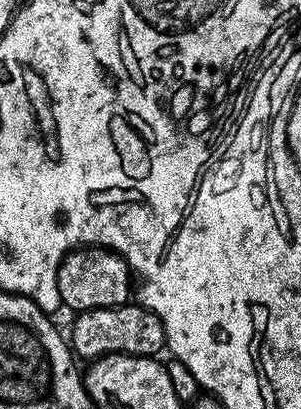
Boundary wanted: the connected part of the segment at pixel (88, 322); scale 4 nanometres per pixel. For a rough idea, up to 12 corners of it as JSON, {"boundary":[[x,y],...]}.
{"boundary":[[138,303],[85,309],[71,325],[76,358],[158,358],[163,324]]}

